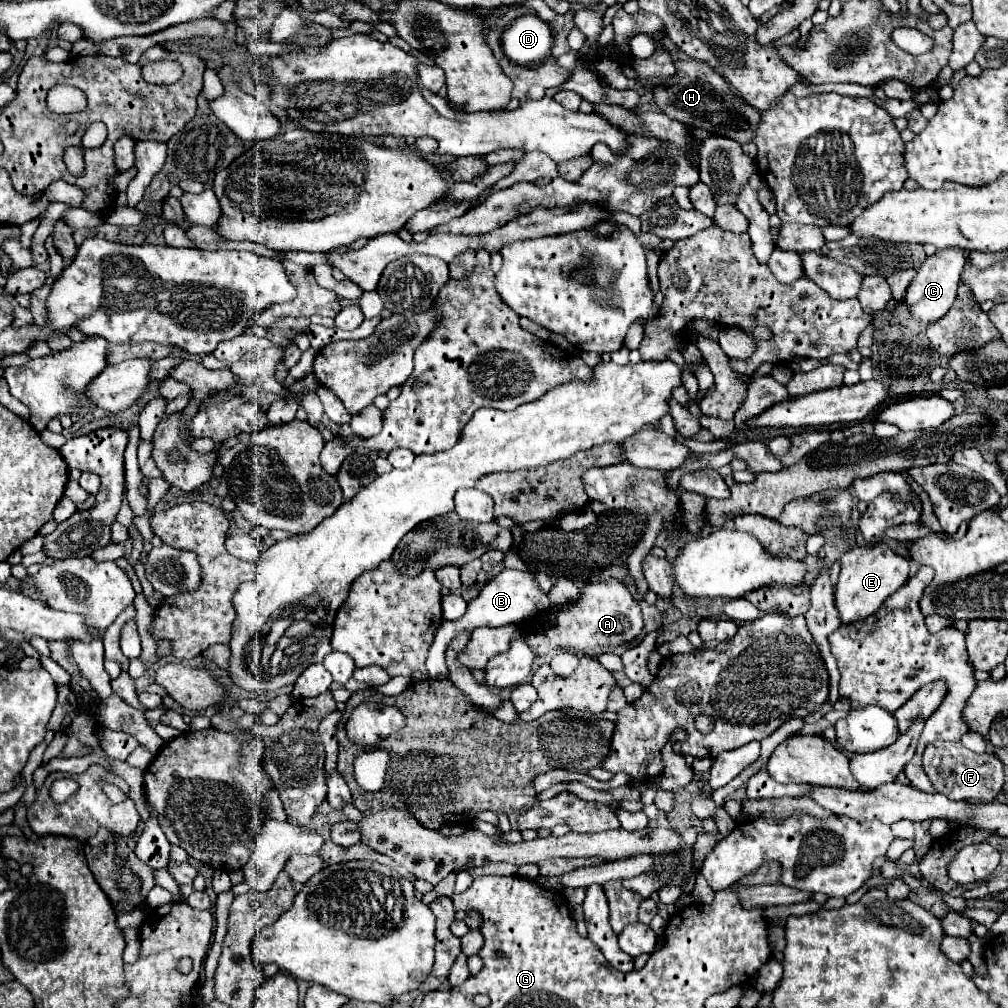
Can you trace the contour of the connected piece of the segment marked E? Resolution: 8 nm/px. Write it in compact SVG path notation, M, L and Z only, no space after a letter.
M884 543L856 547L840 563L842 571L838 585L834 587L834 603L842 623L854 623L858 619L866 619L872 613L876 613L882 607L882 603L906 583L910 571L908 559L894 553Z

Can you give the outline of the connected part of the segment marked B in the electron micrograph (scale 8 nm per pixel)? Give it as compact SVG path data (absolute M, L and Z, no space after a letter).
M502 569L500 573L496 573L478 593L476 599L472 599L468 603L466 613L458 619L458 621L442 621L442 625L436 631L436 639L430 647L428 659L426 659L426 667L430 671L432 679L446 679L446 659L444 659L444 651L450 645L450 641L460 635L460 633L472 633L478 627L502 627L502 625L510 625L510 623L520 623L520 621L528 621L530 617L546 611L550 607L550 601L546 597L546 593L538 587L538 583L534 581L532 573L528 571L514 571L514 569Z

